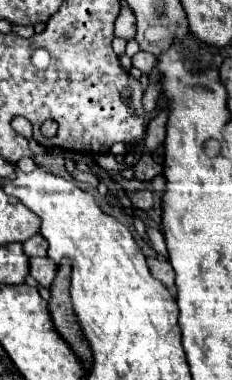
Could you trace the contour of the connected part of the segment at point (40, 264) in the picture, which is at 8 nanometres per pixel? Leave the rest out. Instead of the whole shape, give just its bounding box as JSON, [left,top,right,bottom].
[29,258,57,286]

